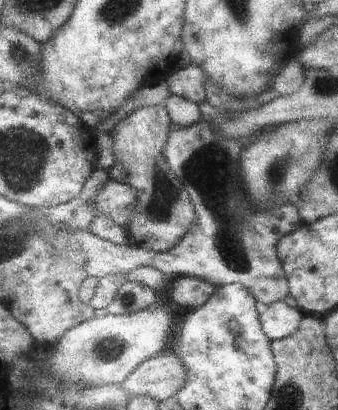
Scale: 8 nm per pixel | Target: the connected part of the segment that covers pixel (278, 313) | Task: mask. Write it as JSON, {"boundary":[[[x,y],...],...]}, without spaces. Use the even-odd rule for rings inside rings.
{"boundary":[[[284,301],[262,306],[261,314],[267,335],[273,342],[297,334],[307,316],[301,308],[293,308],[293,306],[289,306]]]}

